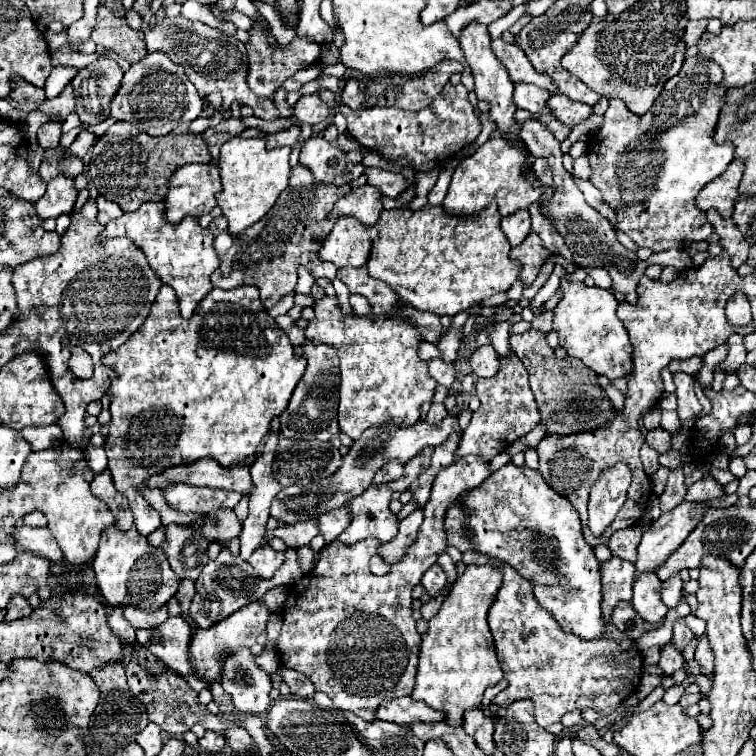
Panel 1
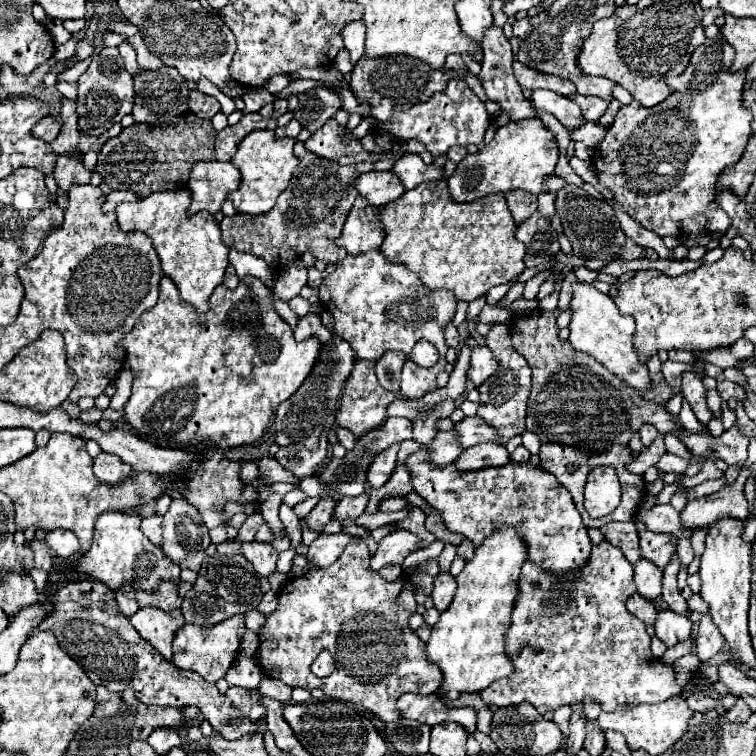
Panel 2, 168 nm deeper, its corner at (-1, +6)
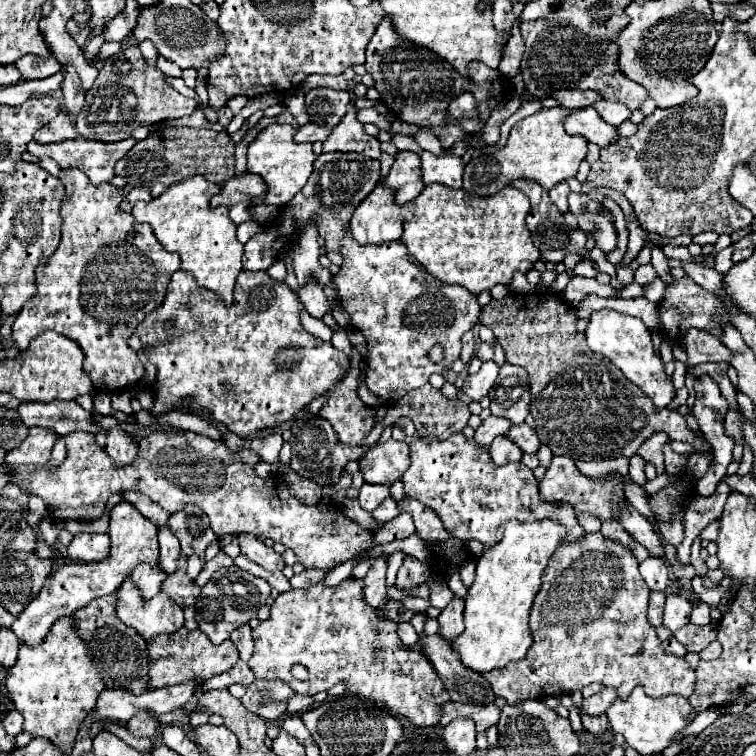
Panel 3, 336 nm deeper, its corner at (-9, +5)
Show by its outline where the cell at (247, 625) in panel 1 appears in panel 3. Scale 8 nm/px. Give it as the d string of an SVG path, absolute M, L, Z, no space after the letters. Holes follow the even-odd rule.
M179 628L173 636L159 636L155 640L149 640L147 646L149 646L149 658L151 658L151 666L149 666L151 688L181 684L181 682L187 682L187 678L209 680L221 672L231 670L239 660L239 652L231 640L215 646L199 628L197 630Z

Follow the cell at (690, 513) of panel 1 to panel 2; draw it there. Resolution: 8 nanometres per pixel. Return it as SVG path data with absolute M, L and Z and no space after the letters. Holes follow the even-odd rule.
M743 469L735 483L727 483L721 491L709 497L701 497L695 501L689 501L685 509L681 511L681 519L685 527L705 527L715 521L715 517L737 517L747 519L749 517L749 503L743 493L743 483L751 475L749 469Z

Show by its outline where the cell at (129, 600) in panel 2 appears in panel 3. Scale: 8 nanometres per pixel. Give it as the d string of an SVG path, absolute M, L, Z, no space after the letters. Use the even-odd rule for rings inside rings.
M141 564L141 566L135 566L135 570L131 572L131 580L135 582L135 586L139 588L139 594L149 600L153 598L157 592L159 592L159 586L163 582L163 576L165 572L163 570L157 570L153 566L147 566L147 564Z

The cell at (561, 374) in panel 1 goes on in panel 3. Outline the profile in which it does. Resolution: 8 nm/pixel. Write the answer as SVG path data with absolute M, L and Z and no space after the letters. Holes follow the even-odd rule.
M509 294L503 300L491 300L487 306L481 308L479 324L485 324L493 330L497 340L505 350L505 358L511 364L519 364L529 372L531 378L531 416L535 418L535 432L539 440L547 444L553 454L563 454L573 460L605 460L617 456L635 456L639 446L651 438L655 432L667 432L671 440L687 442L701 450L701 454L709 456L709 466L713 466L711 446L705 448L707 440L701 432L695 432L687 426L685 418L675 410L659 410L643 390L639 390L633 382L627 382L623 374L607 362L607 358L593 354L581 332L575 330L575 312L573 306L561 300L559 296L523 296L523 294Z

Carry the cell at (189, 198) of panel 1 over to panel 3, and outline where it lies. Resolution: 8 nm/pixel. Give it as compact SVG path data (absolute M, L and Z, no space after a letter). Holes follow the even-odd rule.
M235 174L227 178L227 182L221 184L221 192L211 198L211 208L217 206L227 206L229 208L229 218L235 224L243 224L249 218L247 208L251 206L251 200L261 196L267 190L263 180L257 174Z

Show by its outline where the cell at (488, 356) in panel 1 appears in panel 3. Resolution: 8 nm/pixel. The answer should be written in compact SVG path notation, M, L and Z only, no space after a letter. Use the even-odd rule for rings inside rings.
M495 360L483 362L483 366L481 366L481 370L479 370L477 374L465 378L463 392L465 392L471 400L477 400L477 402L479 402L483 396L487 396L487 392L489 392L491 386L495 384L497 374L499 374L499 364L497 364Z

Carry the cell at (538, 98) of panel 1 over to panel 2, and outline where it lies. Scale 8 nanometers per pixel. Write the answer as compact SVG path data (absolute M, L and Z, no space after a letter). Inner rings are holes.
M537 89L533 93L533 97L531 97L531 103L535 107L541 107L541 109L553 113L565 129L577 129L577 127L581 127L585 123L579 105L573 103L569 97L559 97L559 95L551 93L551 91Z

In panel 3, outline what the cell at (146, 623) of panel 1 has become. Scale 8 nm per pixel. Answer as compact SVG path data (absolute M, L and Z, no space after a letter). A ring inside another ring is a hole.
M181 554L179 562L177 562L177 570L167 574L167 578L163 580L163 586L161 586L161 592L167 594L175 604L179 604L183 608L195 604L195 598L199 596L199 590L193 584L193 580L187 578L185 568L187 568L187 556Z

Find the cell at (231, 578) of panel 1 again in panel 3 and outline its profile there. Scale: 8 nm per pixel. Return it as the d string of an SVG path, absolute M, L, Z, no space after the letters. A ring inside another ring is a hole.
M237 566L219 568L213 578L201 588L199 602L195 602L195 618L199 624L199 630L207 634L207 638L213 644L221 644L231 636L231 632L249 622L251 618L257 618L259 608L265 604L265 600L271 596L271 586L263 578L257 578Z

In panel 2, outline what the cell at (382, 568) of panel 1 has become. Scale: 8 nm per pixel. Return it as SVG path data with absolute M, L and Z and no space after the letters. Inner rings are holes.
M365 489L361 495L357 497L345 497L343 501L337 503L337 509L335 509L335 519L343 521L345 523L345 533L347 535L363 536L367 540L370 556L372 557L377 550L378 544L372 538L370 533L362 527L355 525L355 519L365 511L367 507L367 501L369 501L369 489Z

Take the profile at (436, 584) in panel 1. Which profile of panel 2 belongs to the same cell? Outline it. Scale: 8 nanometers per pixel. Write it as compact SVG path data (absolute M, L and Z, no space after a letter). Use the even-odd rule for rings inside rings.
M439 573L435 575L435 589L433 589L433 603L435 603L435 609L439 613L447 611L447 607L451 605L451 599L453 599L453 593L455 593L455 579L453 575L449 573Z

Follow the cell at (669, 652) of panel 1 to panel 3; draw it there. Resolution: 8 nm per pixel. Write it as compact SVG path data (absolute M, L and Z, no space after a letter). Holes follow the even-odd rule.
M669 594L665 604L665 614L663 614L663 626L675 632L689 624L689 614L691 614L691 604L687 602L687 598L679 594Z

